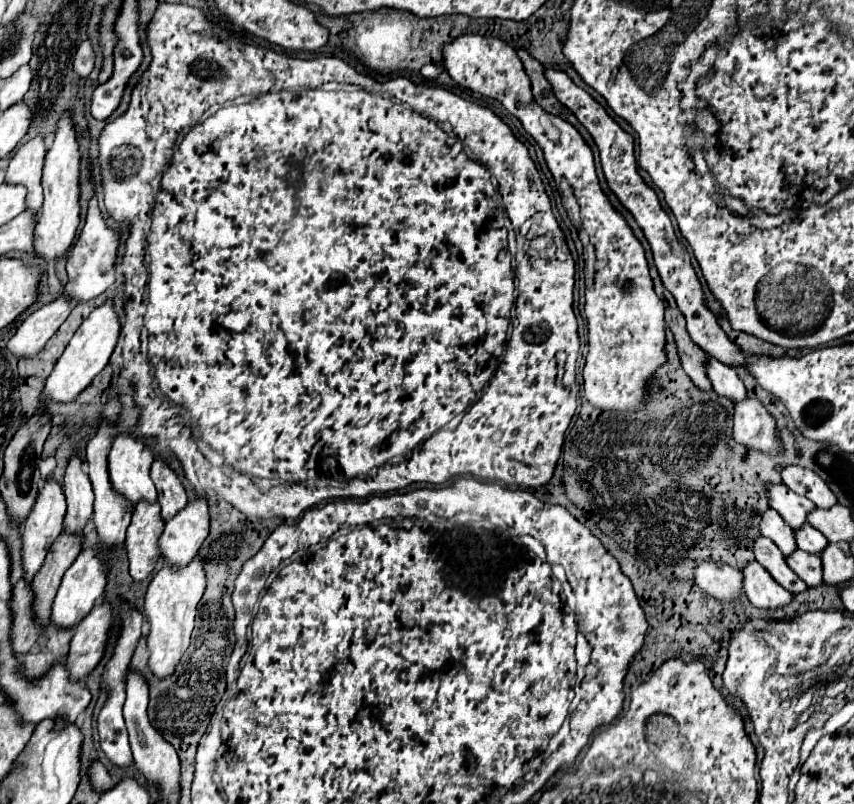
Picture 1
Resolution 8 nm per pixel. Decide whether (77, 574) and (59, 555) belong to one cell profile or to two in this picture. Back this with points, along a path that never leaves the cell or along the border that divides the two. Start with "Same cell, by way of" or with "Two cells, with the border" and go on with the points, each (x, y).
Two cells, with the border (50, 622), (52, 603), (56, 598), (56, 593), (60, 588), (64, 573), (74, 564), (76, 557), (83, 550)

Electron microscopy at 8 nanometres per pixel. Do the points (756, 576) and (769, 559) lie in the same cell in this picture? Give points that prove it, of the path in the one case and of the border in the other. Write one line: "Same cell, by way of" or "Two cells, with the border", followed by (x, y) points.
Two cells, with the border (755, 560), (784, 589), (787, 589), (795, 596)

